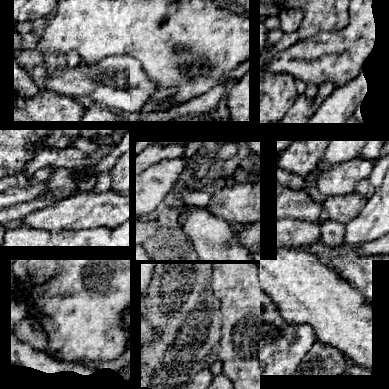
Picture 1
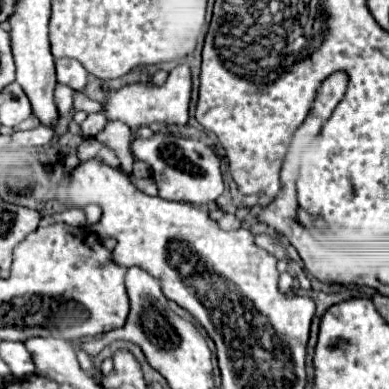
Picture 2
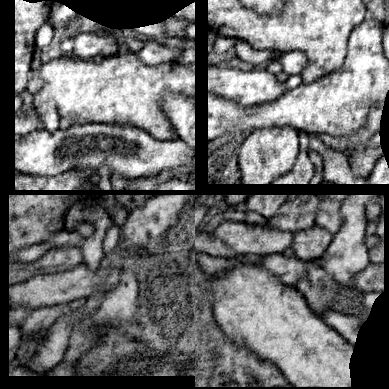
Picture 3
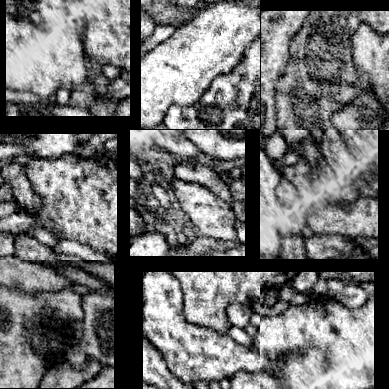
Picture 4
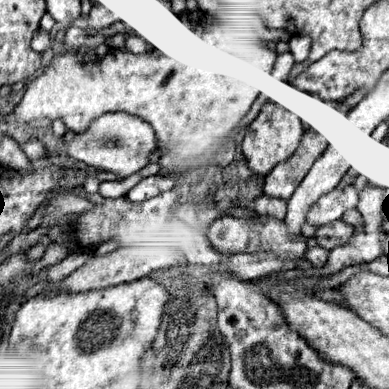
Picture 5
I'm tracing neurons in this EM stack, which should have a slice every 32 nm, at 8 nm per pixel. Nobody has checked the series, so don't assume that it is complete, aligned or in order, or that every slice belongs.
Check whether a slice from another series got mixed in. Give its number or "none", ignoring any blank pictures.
2

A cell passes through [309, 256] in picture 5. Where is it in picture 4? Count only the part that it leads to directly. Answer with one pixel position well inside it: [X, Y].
[292, 248]

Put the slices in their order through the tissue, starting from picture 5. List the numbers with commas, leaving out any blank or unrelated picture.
5, 1, 4, 3

